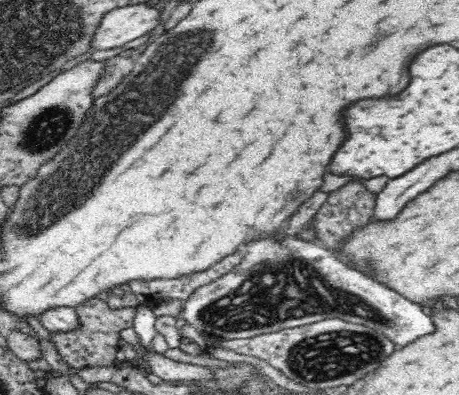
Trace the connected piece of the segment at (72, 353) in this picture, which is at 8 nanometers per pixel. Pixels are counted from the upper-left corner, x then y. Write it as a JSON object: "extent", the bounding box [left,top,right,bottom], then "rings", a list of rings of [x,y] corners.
{"extent":[50,298,136,370],"rings":[[[90,298],[86,300],[86,304],[80,304],[74,309],[80,328],[72,330],[72,332],[62,332],[62,334],[51,332],[50,340],[57,348],[60,357],[72,367],[72,370],[82,370],[82,368],[90,368],[90,366],[93,368],[94,366],[110,366],[117,359],[120,332],[126,328],[134,327],[136,308],[112,310],[104,300]]]}

